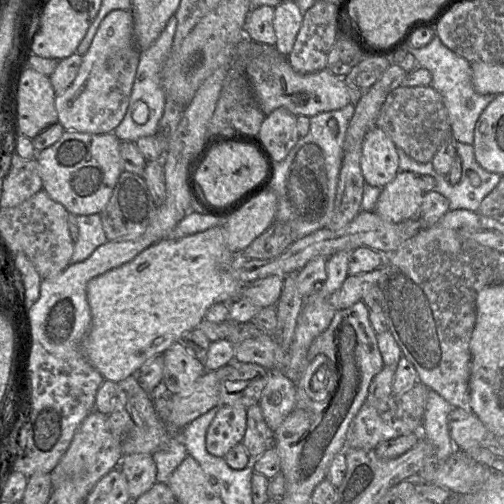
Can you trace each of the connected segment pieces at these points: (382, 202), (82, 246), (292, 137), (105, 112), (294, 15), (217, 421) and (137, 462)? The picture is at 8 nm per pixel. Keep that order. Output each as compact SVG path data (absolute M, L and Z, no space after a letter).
M399 171L391 182L381 188L374 211L394 223L414 218L420 209L423 195L418 175Z
M99 213L77 216L77 223L79 234L74 243L74 252L70 264L84 261L96 248L108 241Z
M277 108L268 114L257 134L275 162L286 158L299 140L297 116L286 108Z
M113 10L101 21L72 84L55 98L58 123L67 132L113 133L129 105L141 50L134 37L131 11Z
M295 1L284 2L274 9L275 47L282 55L288 56L302 25L304 13Z
M223 405L219 408L206 433L206 449L222 457L242 442L246 430L246 408Z
M150 454L123 456L118 468L126 477L131 501L135 501L156 483L156 464Z

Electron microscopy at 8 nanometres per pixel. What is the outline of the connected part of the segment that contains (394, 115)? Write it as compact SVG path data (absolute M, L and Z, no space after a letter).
M400 86L392 90L386 97L376 118L376 126L380 127L392 140L395 146L402 149L409 157L419 163L430 162L443 142L452 135L448 111L440 93L432 86Z

